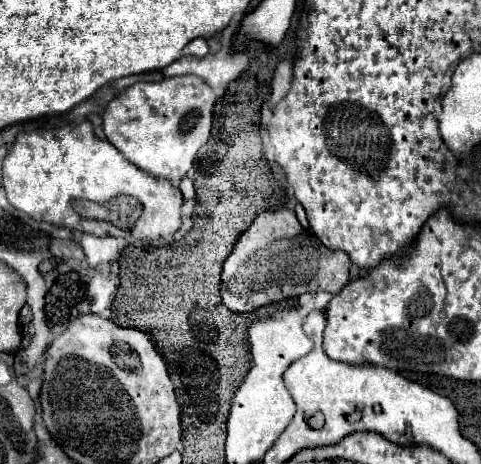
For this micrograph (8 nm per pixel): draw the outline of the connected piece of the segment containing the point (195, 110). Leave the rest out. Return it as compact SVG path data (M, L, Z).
M190 74L166 78L156 84L138 82L110 100L102 112L102 128L108 142L132 164L154 176L176 182L192 170L196 152L210 138L214 102L214 90L202 78Z

